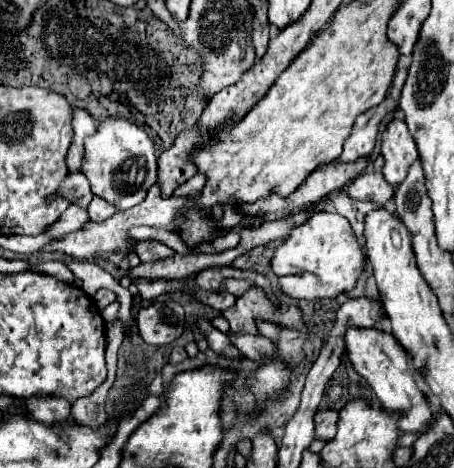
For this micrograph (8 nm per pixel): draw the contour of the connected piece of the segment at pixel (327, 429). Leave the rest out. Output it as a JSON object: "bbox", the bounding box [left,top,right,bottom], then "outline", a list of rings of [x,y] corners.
{"bbox":[315,407,337,441],"outline":[[[321,407],[315,415],[315,437],[331,441],[337,431],[337,409],[335,407]]]}

